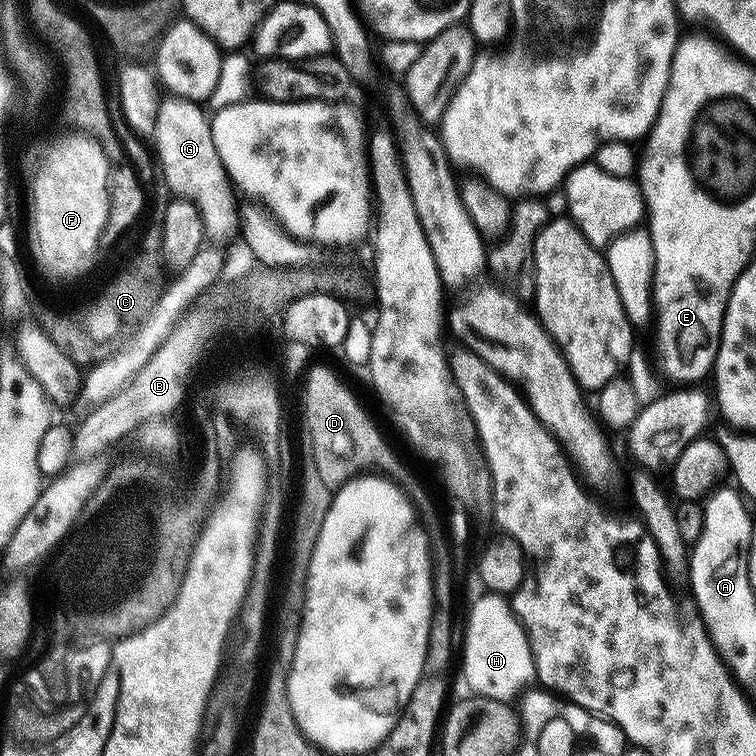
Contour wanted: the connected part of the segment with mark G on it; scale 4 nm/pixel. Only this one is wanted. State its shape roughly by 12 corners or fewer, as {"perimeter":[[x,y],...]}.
{"perimeter":[[163,99],[152,142],[205,237],[241,235],[237,189],[197,101]]}

